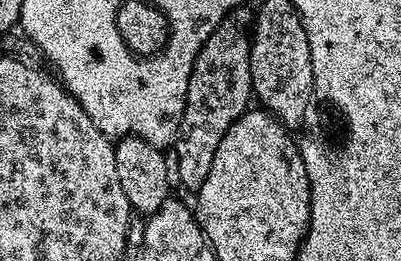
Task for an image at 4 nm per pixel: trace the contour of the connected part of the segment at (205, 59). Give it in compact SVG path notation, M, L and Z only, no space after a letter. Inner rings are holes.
M225 19L213 28L212 34L199 49L195 63L190 67L188 94L184 100L184 114L180 129L176 132L174 150L174 173L189 191L202 187L206 175L210 175L210 163L214 163L214 151L222 143L222 135L241 115L249 112L254 94L252 92L252 68L250 51L252 43L249 34L233 19Z

